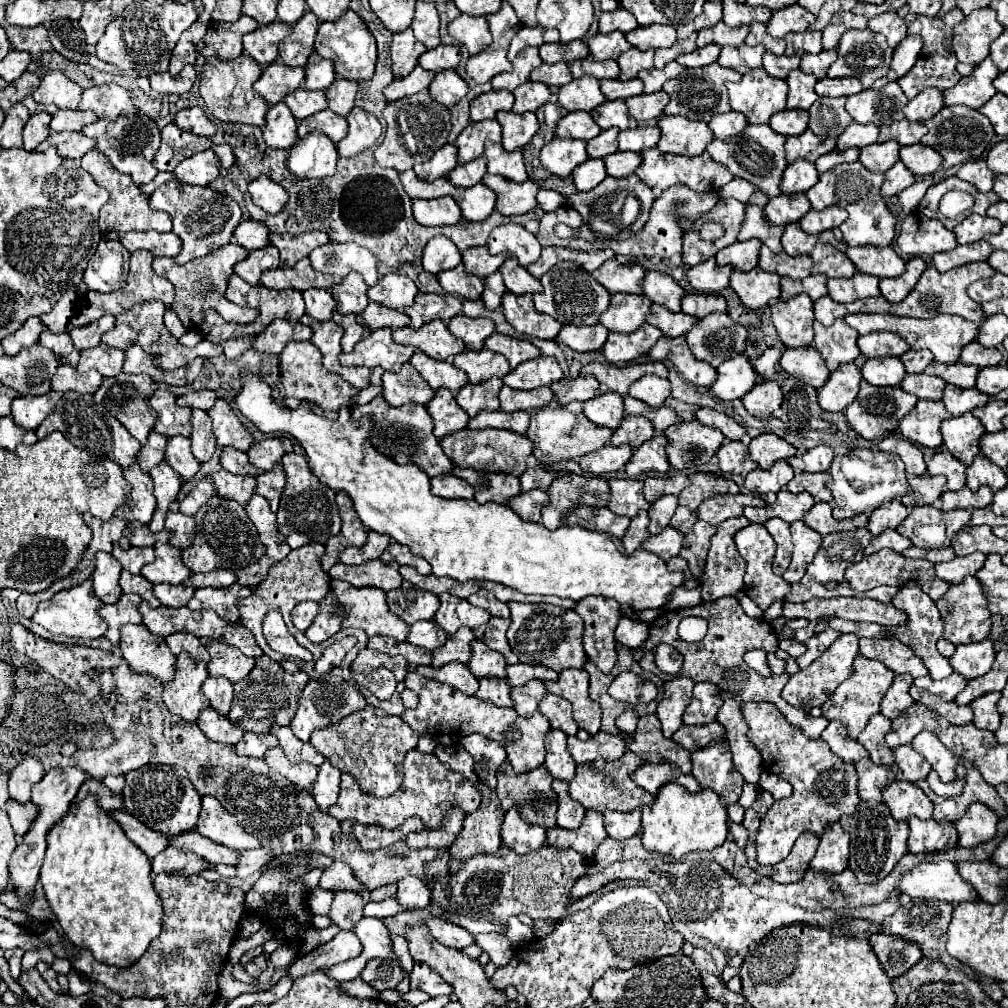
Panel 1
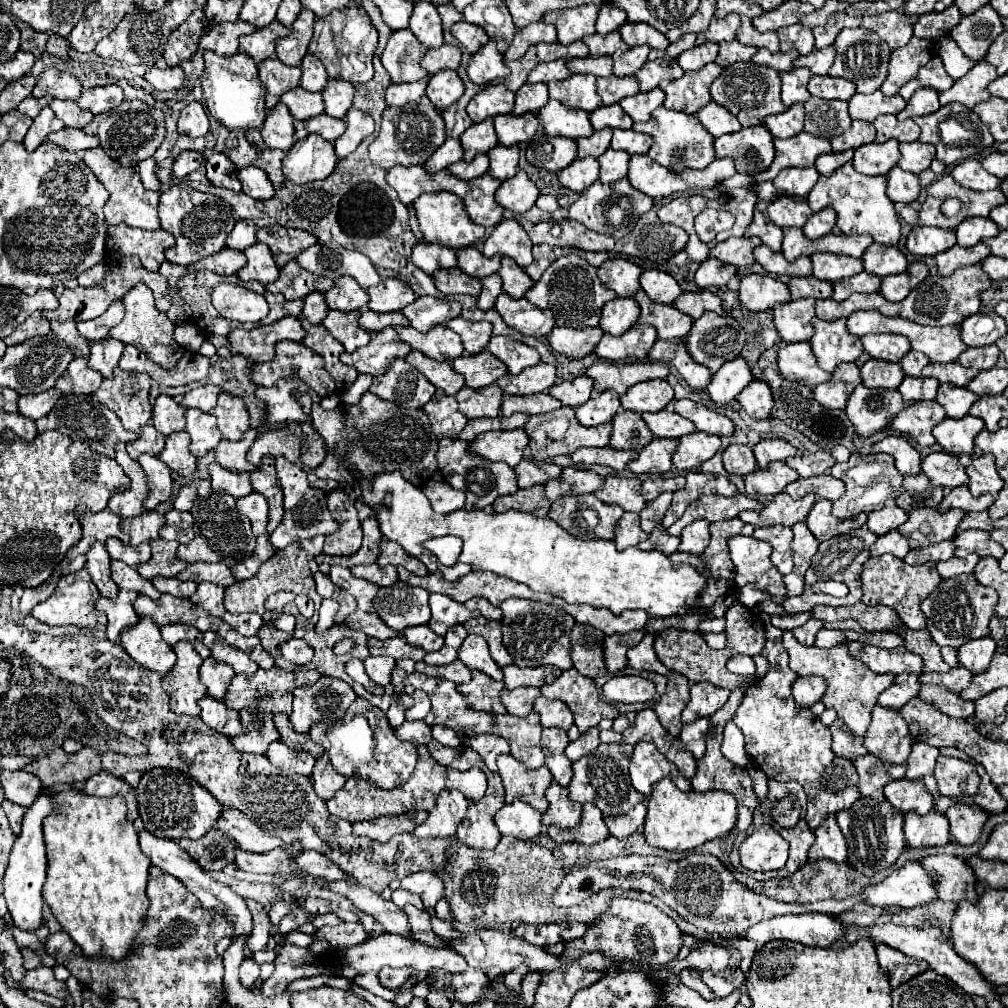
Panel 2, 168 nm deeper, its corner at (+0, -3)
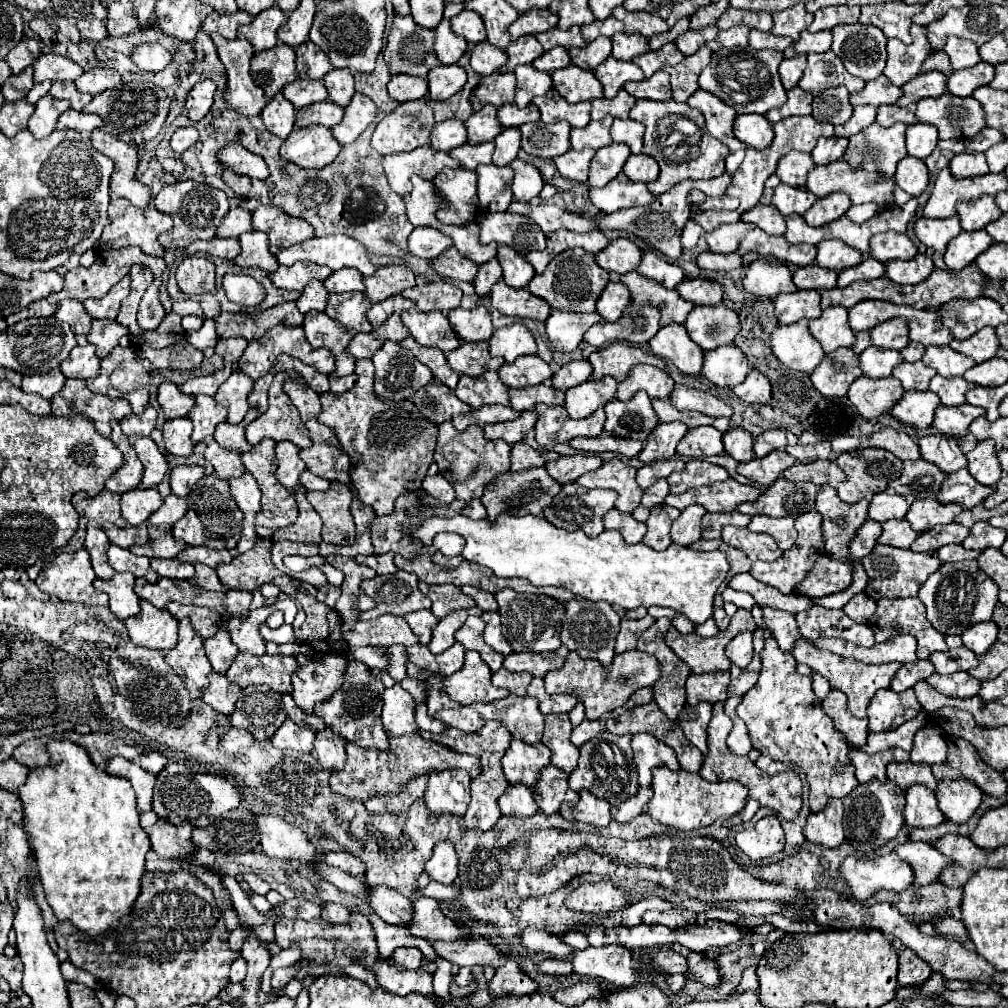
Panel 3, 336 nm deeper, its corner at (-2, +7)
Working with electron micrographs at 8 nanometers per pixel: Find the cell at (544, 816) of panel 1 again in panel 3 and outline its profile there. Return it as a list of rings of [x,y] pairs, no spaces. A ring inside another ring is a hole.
[[[513,739],[505,757],[503,757],[503,771],[509,785],[521,783],[533,789],[541,775],[541,769],[551,765],[551,751],[543,745],[527,745],[523,741]]]

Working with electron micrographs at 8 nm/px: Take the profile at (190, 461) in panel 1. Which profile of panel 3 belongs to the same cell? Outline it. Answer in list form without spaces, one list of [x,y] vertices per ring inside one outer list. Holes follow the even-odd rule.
[[[187,417],[165,421],[163,443],[165,443],[167,453],[179,455],[179,457],[189,457],[193,453],[191,429],[193,429],[193,423]]]

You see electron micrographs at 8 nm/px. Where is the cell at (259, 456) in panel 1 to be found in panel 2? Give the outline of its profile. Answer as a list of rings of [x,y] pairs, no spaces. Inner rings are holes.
[[[291,423],[291,427],[285,427],[278,431],[261,433],[255,443],[251,445],[247,453],[247,461],[253,465],[259,465],[263,457],[284,456],[293,463],[300,462],[301,455],[301,423]]]

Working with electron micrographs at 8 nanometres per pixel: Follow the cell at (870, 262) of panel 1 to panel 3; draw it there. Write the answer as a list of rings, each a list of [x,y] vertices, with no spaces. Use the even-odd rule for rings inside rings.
[[[879,233],[871,237],[869,253],[873,259],[887,263],[891,259],[911,259],[913,255],[917,255],[917,247],[907,235]]]

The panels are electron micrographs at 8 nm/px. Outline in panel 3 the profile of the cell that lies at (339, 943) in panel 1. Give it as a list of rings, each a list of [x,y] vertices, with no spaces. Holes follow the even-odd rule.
[[[479,937],[471,943],[453,941],[453,943],[433,943],[433,949],[439,957],[451,961],[453,965],[499,965],[499,949],[489,943],[489,939]]]

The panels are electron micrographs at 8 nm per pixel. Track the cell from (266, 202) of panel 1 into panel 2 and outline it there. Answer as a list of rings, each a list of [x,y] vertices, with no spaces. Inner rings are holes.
[[[243,167],[237,171],[237,179],[243,185],[243,193],[253,199],[271,199],[273,197],[273,185],[267,179],[267,173],[263,173],[259,167]]]

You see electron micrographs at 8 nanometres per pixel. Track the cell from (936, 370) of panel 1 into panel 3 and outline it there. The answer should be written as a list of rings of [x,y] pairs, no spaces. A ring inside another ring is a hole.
[[[941,345],[941,347],[929,347],[923,355],[923,363],[927,367],[937,369],[937,373],[941,377],[955,377],[955,375],[963,375],[967,369],[971,369],[975,365],[975,361],[971,357],[965,357],[957,351],[953,351],[949,345]]]

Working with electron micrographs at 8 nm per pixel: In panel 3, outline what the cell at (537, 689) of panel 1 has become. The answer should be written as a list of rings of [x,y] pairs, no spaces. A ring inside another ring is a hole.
[[[499,669],[497,673],[493,673],[493,685],[495,687],[503,687],[513,695],[525,697],[527,695],[527,685],[533,679],[531,673],[511,673],[507,669]]]

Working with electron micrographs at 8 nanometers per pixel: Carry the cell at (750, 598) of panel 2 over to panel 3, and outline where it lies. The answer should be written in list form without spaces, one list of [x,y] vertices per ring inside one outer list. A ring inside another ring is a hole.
[[[809,511],[803,513],[801,517],[795,519],[795,529],[799,533],[795,545],[783,553],[783,557],[779,557],[773,563],[765,563],[765,561],[755,561],[751,567],[751,575],[759,581],[763,581],[765,585],[777,587],[781,593],[793,593],[793,589],[807,577],[807,573],[813,569],[813,563],[817,557],[821,557],[821,553],[825,553],[825,545],[823,545],[823,535],[821,535],[821,515],[817,511]]]

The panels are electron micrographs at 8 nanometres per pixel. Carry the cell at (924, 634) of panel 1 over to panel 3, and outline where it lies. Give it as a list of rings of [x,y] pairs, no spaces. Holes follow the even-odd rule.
[[[919,597],[879,601],[877,611],[869,619],[869,625],[877,643],[883,643],[901,633],[913,635],[919,641],[919,659],[927,659],[935,651],[947,651],[945,637],[929,625],[925,617],[925,605]]]

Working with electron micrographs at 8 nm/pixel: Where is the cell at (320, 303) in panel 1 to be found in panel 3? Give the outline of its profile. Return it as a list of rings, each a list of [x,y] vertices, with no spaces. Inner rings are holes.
[[[311,281],[303,289],[303,295],[297,299],[297,307],[301,313],[325,311],[325,305],[327,305],[327,289],[323,287],[321,281]]]

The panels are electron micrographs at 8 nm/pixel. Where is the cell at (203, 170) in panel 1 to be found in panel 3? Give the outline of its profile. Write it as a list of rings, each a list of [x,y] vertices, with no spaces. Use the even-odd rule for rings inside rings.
[[[181,127],[175,131],[175,135],[171,137],[171,149],[175,155],[181,155],[183,151],[187,151],[189,147],[193,147],[197,143],[197,129],[195,127]]]

